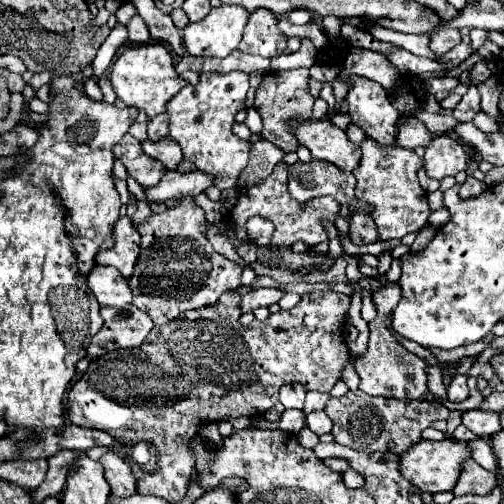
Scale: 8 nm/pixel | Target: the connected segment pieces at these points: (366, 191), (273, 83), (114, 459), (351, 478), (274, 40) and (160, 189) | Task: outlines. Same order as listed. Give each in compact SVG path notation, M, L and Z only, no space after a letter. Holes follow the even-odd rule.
M365 136L361 142L361 166L355 170L357 178L357 198L367 200L375 206L373 220L379 228L379 238L403 238L409 232L415 232L425 226L431 210L427 204L427 192L421 188L417 172L425 166L423 158L415 154L415 150L401 146L383 146L373 138ZM429 212L429 214L427 214Z
M297 68L287 72L267 72L263 74L263 82L255 92L255 110L263 118L263 130L261 136L275 146L279 146L283 152L295 152L299 148L297 136L291 132L293 122L305 122L311 118L313 108L313 96L307 88L309 82L309 70Z
M107 452L101 458L101 462L105 466L105 478L111 486L113 496L135 496L135 494L139 494L137 484L135 484L135 476L133 476L129 464L125 464L113 452Z
M350 468L342 475L343 475L343 481L347 487L353 489L363 487L364 478L363 476L361 476L361 474L359 474L355 470Z
M259 8L251 14L249 24L245 26L245 34L241 38L239 50L245 54L257 54L263 58L273 58L283 54L285 50L285 36L277 30L277 18Z
M165 172L165 176L159 180L157 186L145 188L145 202L167 202L171 198L183 198L183 196L195 196L209 188L213 184L213 178L203 172L193 174L179 174L179 172Z

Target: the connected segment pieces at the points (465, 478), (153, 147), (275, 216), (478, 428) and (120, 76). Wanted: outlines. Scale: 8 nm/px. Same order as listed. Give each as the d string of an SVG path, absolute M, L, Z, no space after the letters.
M473 458L465 460L465 468L461 470L461 476L453 488L455 496L465 496L465 494L489 494L495 488L497 480L495 474L481 468Z
M163 138L159 142L151 142L145 140L143 142L143 150L147 156L155 158L157 162L165 164L165 170L177 170L177 166L181 164L183 156L181 156L181 148L177 142L173 142L171 138Z
M279 162L263 182L255 184L255 186L249 186L249 190L247 188L239 190L237 202L229 212L229 220L237 226L245 226L245 222L251 216L263 216L265 220L271 220L273 226L275 226L275 232L271 236L271 246L287 248L287 246L291 246L293 242L299 242L299 240L305 242L307 246L317 246L317 244L327 240L327 232L325 232L325 228L321 228L319 220L321 218L331 218L335 212L337 212L337 204L329 196L309 200L307 208L303 210L299 206L299 202L295 202L289 196L289 190L287 190L287 164Z
M469 410L463 412L461 422L477 436L493 436L495 432L501 432L499 414L497 412L483 412L483 410Z
M131 44L119 54L111 66L111 84L117 98L125 106L135 106L143 110L149 118L165 112L165 104L183 88L187 82L175 72L173 56L165 44Z

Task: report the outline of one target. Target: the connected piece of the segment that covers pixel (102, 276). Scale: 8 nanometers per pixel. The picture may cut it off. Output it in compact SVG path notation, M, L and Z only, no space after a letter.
M95 266L87 276L87 286L101 306L131 304L129 284L113 266Z

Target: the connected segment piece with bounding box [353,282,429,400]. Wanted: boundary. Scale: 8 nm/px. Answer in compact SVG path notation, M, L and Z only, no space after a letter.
M385 282L375 294L373 294L373 306L377 310L375 320L369 322L369 342L367 352L353 358L355 370L361 378L359 390L373 396L385 396L385 398L397 398L397 400L427 400L429 386L427 386L427 368L429 364L409 352L401 346L397 336L391 330L391 312L397 308L401 296L399 282Z

